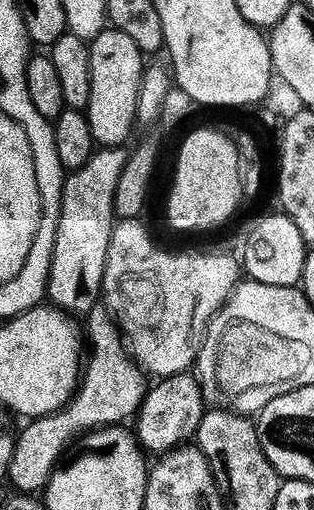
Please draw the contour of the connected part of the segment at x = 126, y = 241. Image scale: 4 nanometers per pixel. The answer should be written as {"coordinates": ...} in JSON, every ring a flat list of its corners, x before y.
{"coordinates":[[138,218,116,220,106,251,101,299,122,328,128,350,140,368,148,374,153,373,156,378,171,377,194,366,208,324,238,285,243,268,236,256,227,253,189,255,167,251,153,241,141,222]]}

